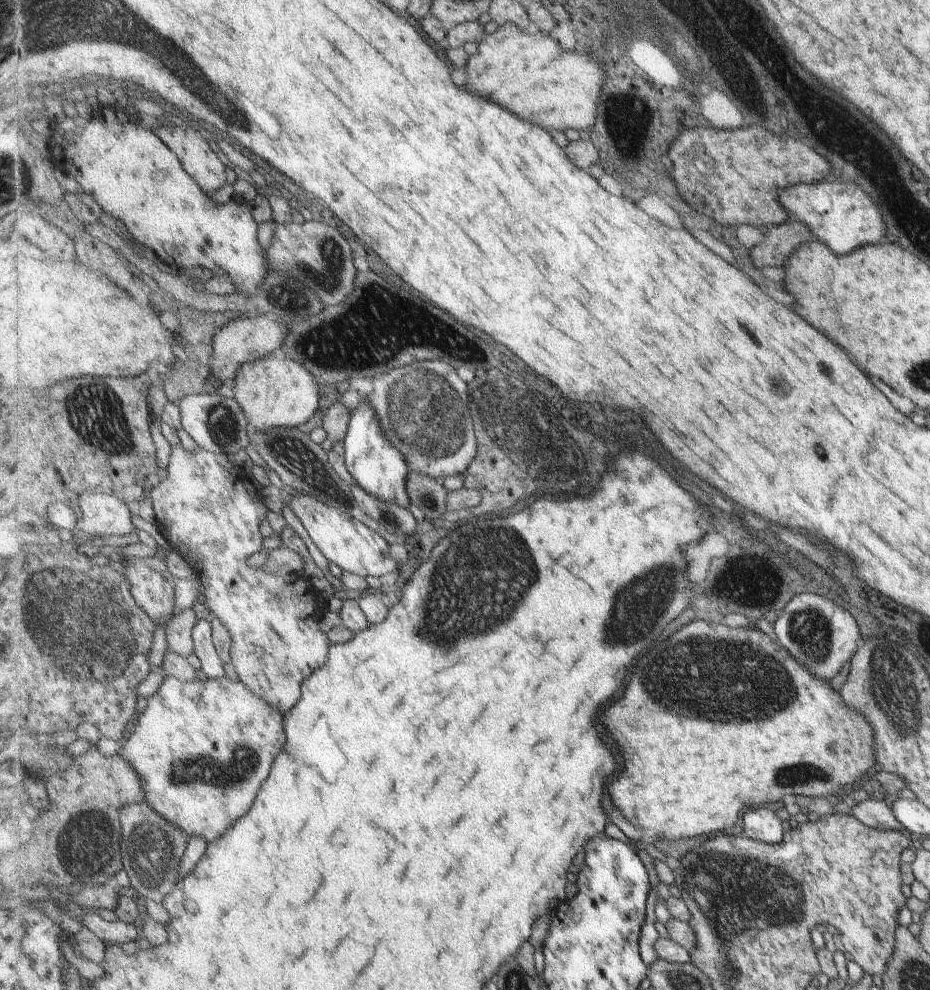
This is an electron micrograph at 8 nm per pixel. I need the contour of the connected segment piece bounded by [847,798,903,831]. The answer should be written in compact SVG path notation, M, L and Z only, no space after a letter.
M868 799L856 803L847 812L856 817L862 824L873 829L898 829L903 830L897 818L892 814L889 800Z

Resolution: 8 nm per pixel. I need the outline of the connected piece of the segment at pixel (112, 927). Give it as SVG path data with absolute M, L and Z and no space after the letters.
M95 911L80 913L79 917L107 945L125 945L137 941L138 936L140 936L138 926L135 923L128 923L124 920L110 922Z

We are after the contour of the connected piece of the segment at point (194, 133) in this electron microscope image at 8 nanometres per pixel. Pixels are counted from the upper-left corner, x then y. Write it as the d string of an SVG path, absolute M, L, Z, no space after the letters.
M186 124L162 125L155 130L181 157L186 170L201 184L204 192L210 194L228 182L228 164L214 144L208 142L203 130Z

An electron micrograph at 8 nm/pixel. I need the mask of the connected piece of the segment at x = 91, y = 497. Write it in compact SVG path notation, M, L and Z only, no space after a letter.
M112 491L85 492L80 496L83 518L79 527L89 535L126 536L134 527L134 514L122 496Z

